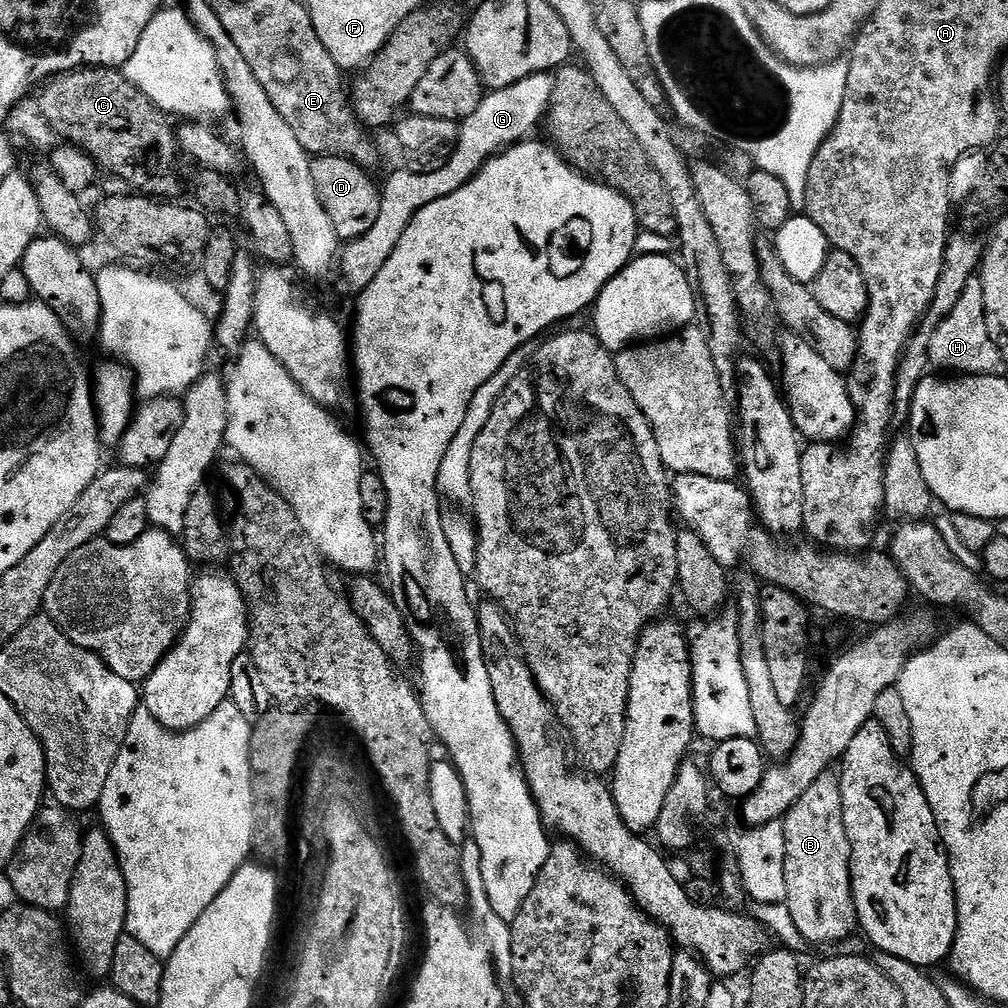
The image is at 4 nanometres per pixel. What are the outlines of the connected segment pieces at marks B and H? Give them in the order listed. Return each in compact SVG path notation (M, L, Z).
M829 770L824 772L810 785L810 790L794 802L794 806L782 818L784 833L786 834L786 898L784 904L788 908L788 916L792 919L794 927L800 931L800 936L804 940L809 940L812 944L836 944L839 940L844 940L853 931L857 931L856 907L852 897L852 847L846 834L846 822L844 821L844 807L842 806L842 790L840 789L840 778L835 771Z
M974 278L962 290L958 306L937 326L930 342L929 365L933 369L941 368L944 374L960 376L999 376L1005 371L1002 354L986 330L986 305L982 303L982 282Z

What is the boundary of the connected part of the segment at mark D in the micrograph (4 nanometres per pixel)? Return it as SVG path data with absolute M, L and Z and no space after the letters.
M317 156L312 162L314 174L314 190L318 190L318 198L322 201L322 210L330 214L330 222L342 242L358 240L366 230L378 222L378 210L382 188L371 180L365 169L359 168L346 158L333 156Z

